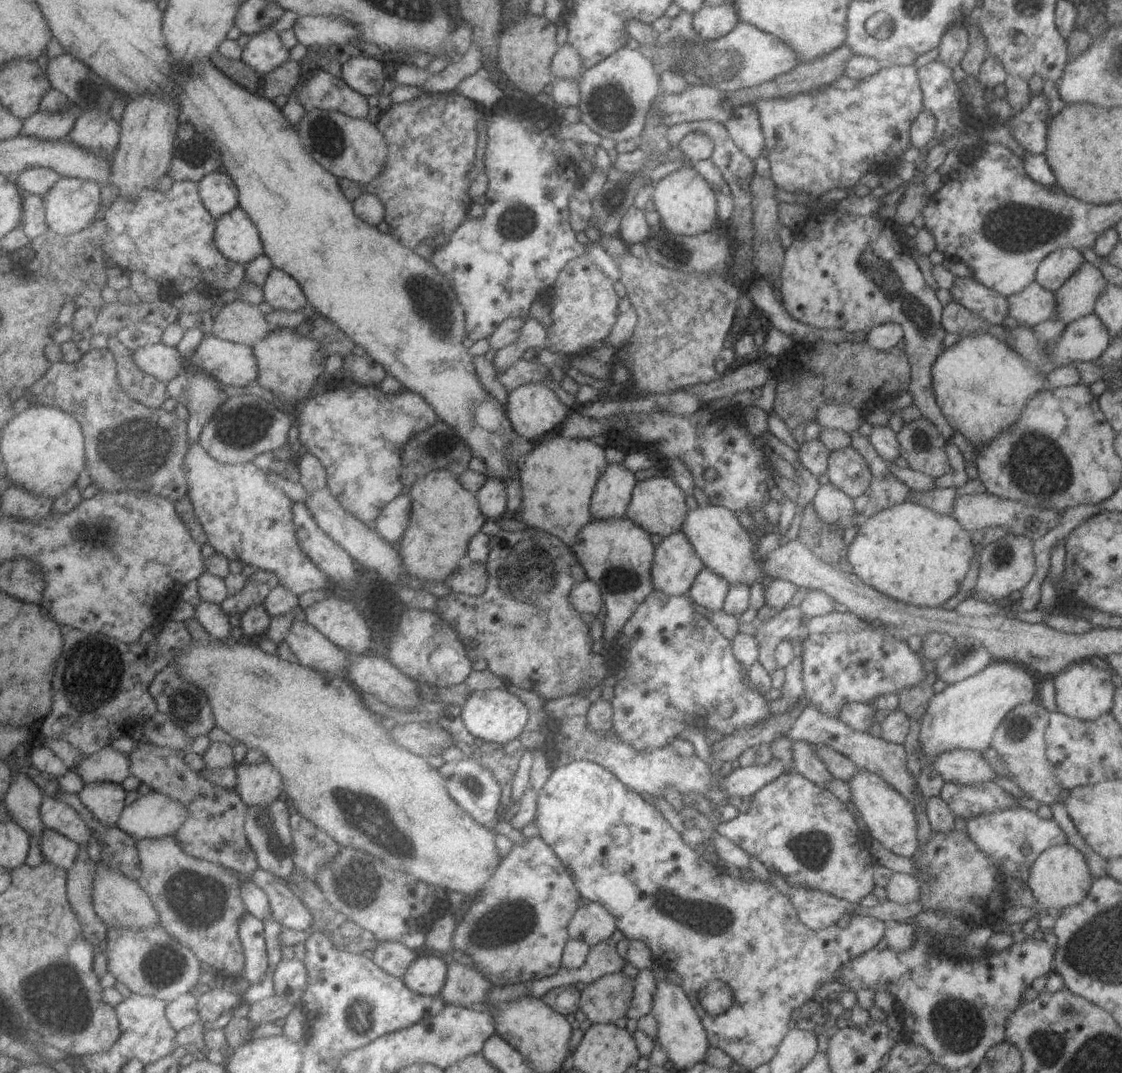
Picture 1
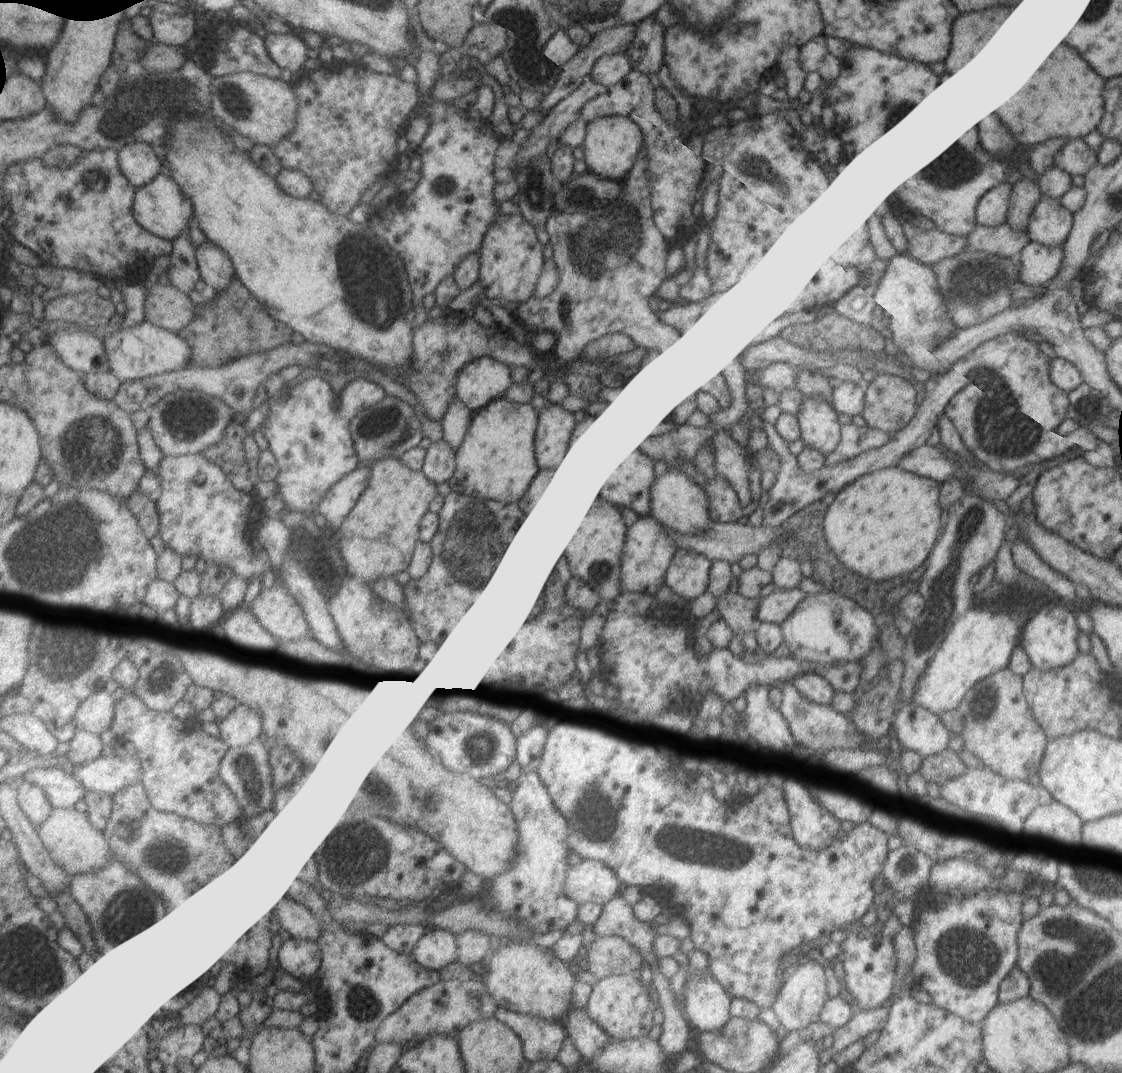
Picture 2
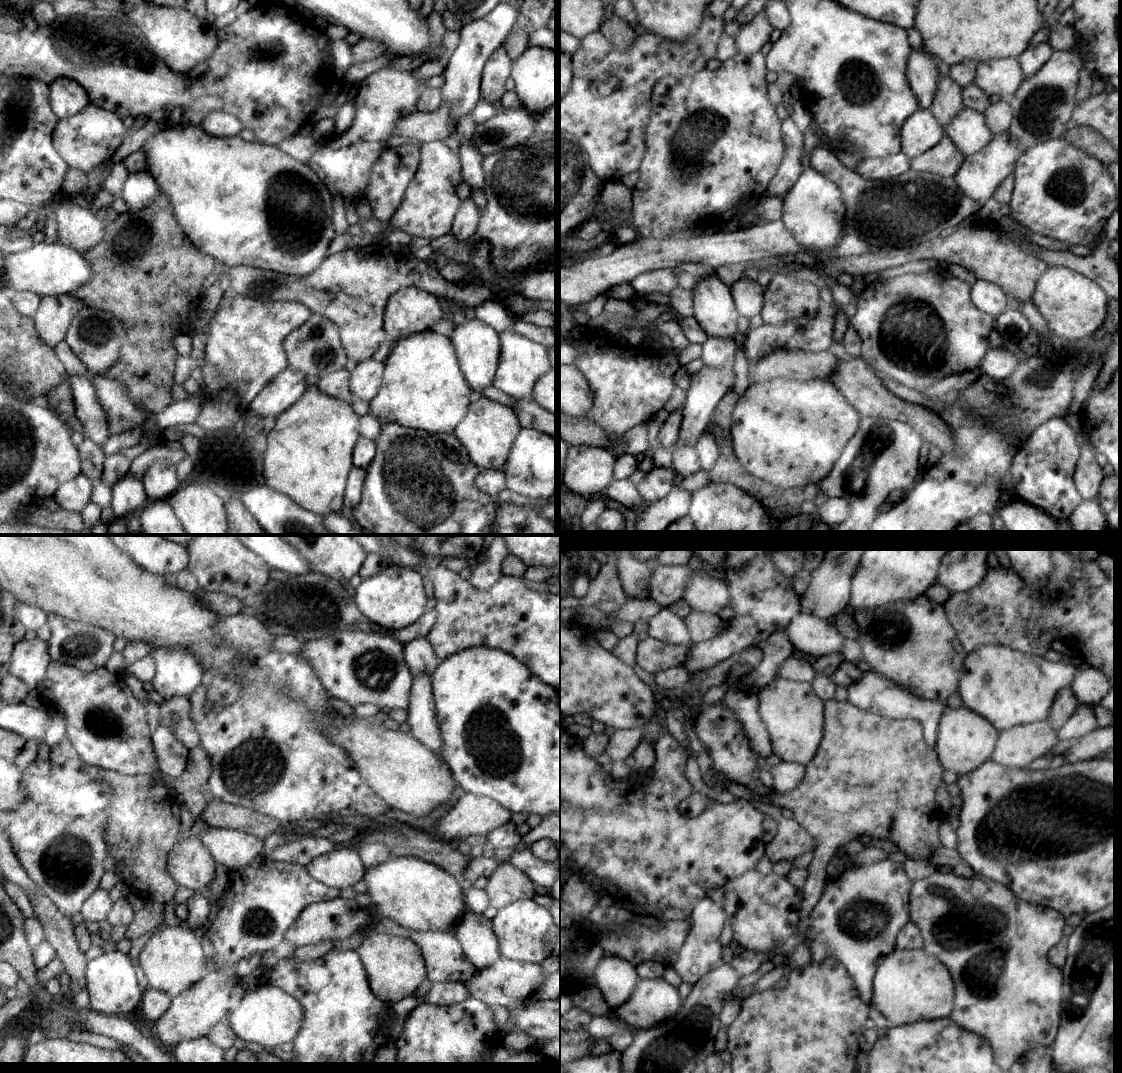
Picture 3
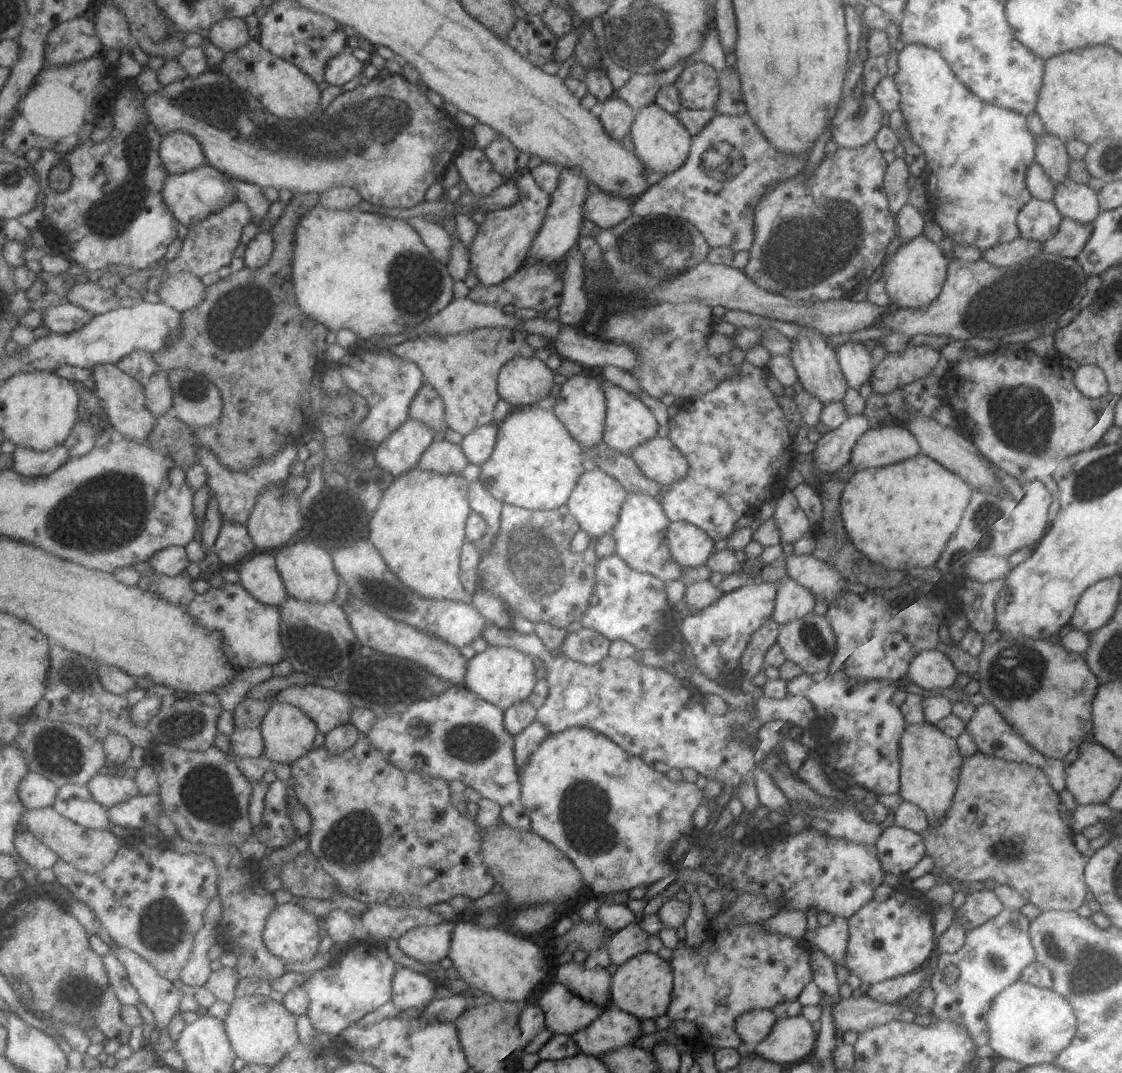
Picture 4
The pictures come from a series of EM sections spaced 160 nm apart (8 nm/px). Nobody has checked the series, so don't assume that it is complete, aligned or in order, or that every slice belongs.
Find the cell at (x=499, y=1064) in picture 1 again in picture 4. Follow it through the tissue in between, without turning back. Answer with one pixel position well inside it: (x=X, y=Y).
(x=566, y=1014)

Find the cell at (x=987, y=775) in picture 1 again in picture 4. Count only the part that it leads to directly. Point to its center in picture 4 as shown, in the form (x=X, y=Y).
(x=930, y=670)

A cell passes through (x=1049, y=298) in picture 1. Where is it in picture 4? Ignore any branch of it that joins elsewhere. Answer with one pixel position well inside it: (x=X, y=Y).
(x=1071, y=238)

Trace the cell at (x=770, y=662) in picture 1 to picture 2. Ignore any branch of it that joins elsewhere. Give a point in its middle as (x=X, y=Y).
(x=741, y=615)

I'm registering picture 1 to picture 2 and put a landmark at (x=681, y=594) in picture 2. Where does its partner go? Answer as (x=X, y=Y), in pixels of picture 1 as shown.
(x=699, y=606)

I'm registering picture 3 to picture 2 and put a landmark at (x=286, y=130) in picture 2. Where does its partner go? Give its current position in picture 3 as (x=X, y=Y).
(x=217, y=67)

